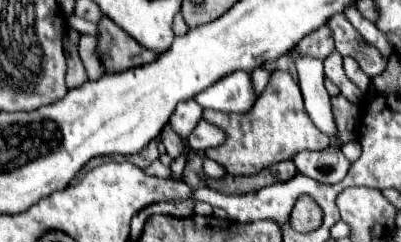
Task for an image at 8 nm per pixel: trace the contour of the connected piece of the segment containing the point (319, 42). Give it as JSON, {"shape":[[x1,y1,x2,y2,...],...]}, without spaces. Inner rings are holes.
{"shape":[[321,26,321,30,315,30,313,34,305,36,295,48,293,48,293,56,311,56,311,58,319,58,325,60,331,52,335,52,335,42,333,42,333,32,329,30,329,26]]}

